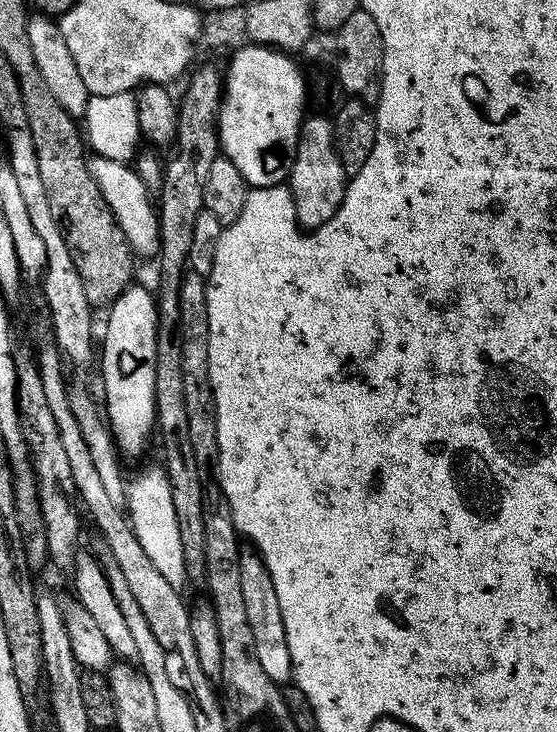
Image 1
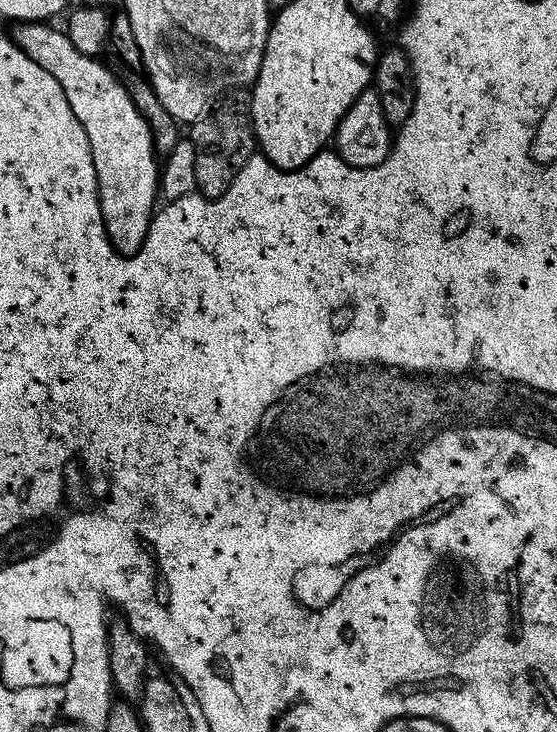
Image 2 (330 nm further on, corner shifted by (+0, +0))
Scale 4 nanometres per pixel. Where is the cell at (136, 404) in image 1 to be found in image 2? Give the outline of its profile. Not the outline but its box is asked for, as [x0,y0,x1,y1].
[14,22,158,254]

